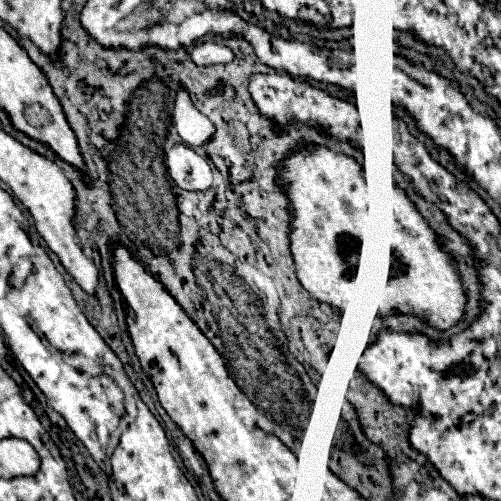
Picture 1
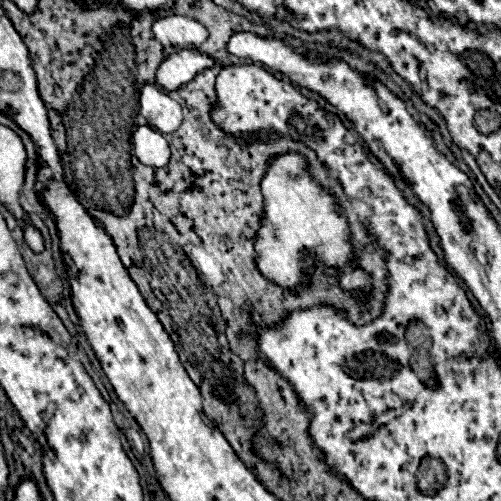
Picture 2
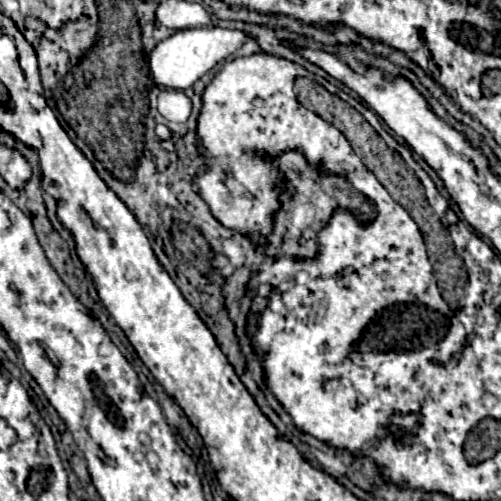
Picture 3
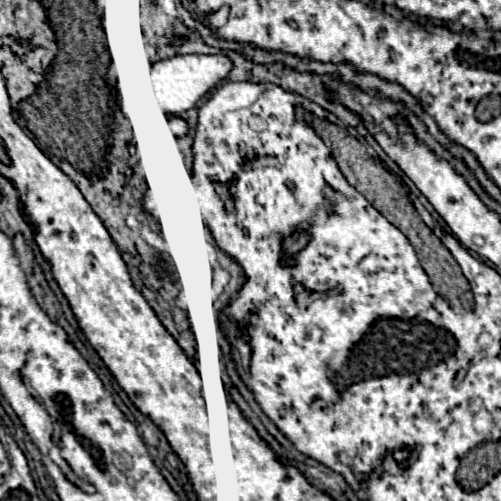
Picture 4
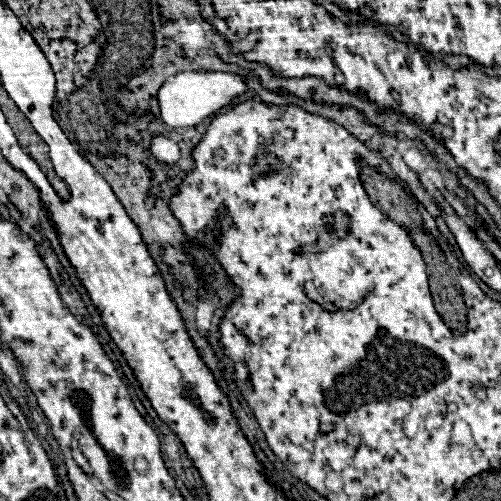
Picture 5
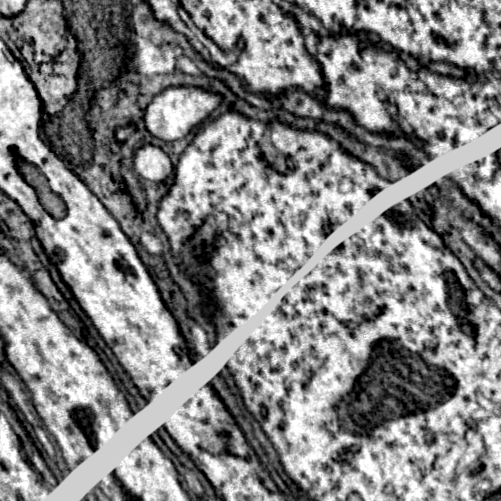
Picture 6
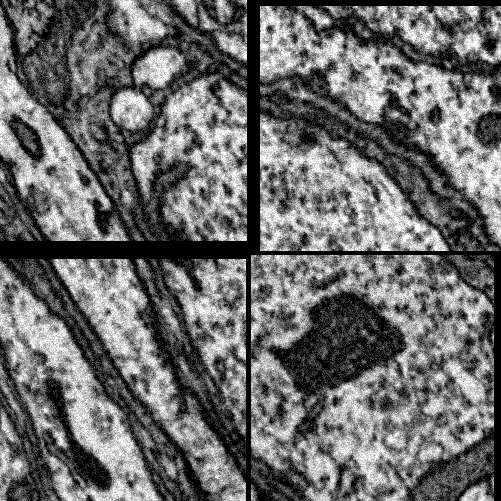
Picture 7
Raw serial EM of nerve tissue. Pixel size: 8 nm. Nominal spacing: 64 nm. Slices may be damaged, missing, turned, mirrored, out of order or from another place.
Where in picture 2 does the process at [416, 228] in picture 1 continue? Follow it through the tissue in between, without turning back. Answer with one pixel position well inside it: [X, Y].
[299, 216]

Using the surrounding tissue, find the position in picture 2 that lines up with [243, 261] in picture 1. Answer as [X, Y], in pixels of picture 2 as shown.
[195, 244]

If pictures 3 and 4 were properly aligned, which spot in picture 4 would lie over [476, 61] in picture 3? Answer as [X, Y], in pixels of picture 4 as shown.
[475, 83]

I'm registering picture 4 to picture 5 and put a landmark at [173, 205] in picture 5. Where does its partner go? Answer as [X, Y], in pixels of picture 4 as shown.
[133, 199]

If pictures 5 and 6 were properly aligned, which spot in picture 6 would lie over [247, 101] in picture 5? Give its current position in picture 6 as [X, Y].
[234, 109]

